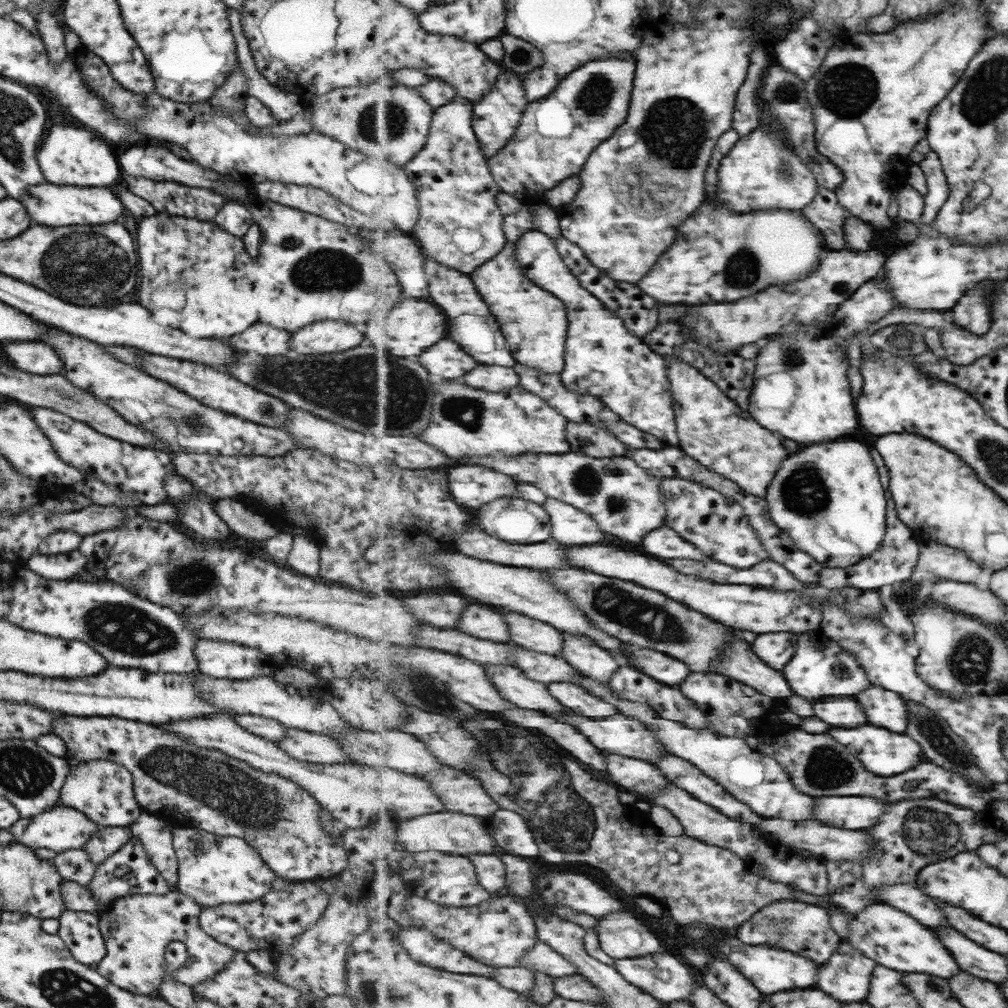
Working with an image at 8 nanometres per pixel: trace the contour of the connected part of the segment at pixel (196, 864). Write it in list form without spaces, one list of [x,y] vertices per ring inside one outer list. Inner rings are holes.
[[[173,827],[172,847],[177,859],[177,887],[203,907],[252,902],[271,891],[274,872],[243,839],[215,836],[198,828]]]

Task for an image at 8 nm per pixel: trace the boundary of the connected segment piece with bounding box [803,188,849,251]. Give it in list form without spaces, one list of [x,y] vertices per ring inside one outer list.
[[[821,188],[821,196],[809,208],[803,210],[805,216],[823,232],[826,244],[831,251],[839,251],[848,248],[845,225],[849,216],[834,190]]]

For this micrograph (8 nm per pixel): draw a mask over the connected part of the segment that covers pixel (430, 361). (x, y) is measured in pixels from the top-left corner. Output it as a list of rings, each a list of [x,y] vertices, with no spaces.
[[[440,340],[437,348],[429,348],[425,356],[421,356],[421,364],[429,368],[429,374],[441,378],[461,378],[479,364],[469,356],[457,342],[453,340]]]

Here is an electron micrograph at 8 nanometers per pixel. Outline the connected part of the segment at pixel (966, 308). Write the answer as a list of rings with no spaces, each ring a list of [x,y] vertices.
[[[985,279],[983,284],[978,284],[967,292],[965,300],[960,300],[951,309],[954,323],[959,327],[966,328],[979,336],[987,334],[992,325],[992,306],[990,296],[998,281]]]

